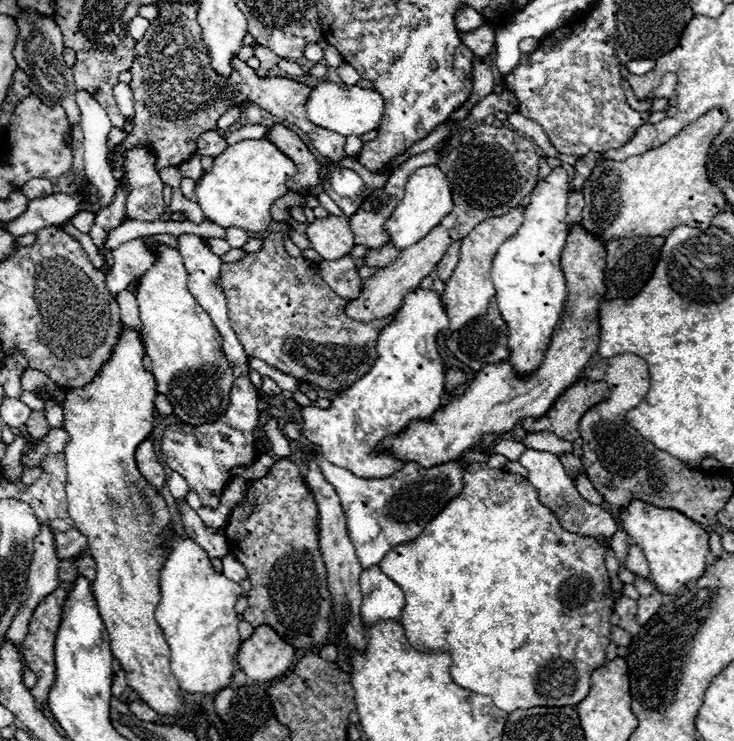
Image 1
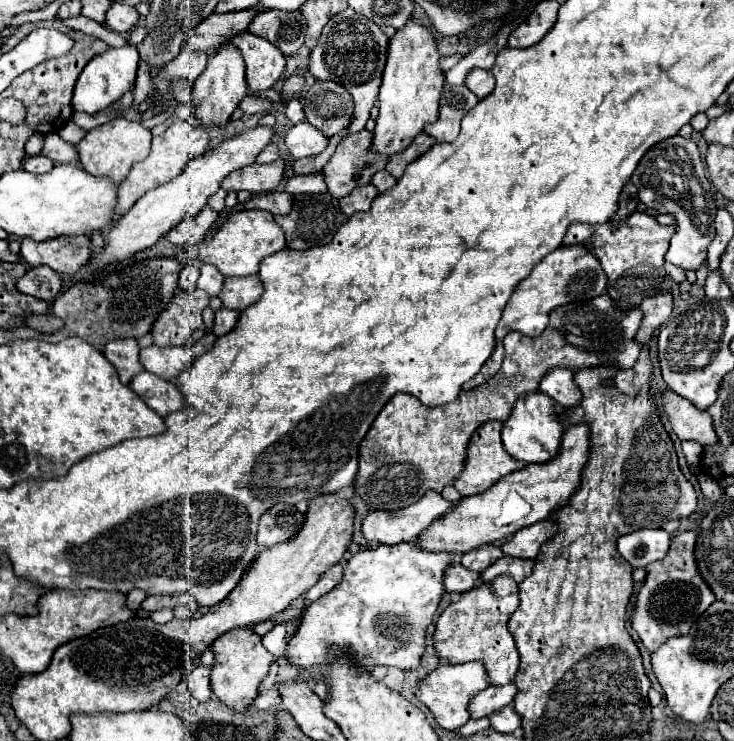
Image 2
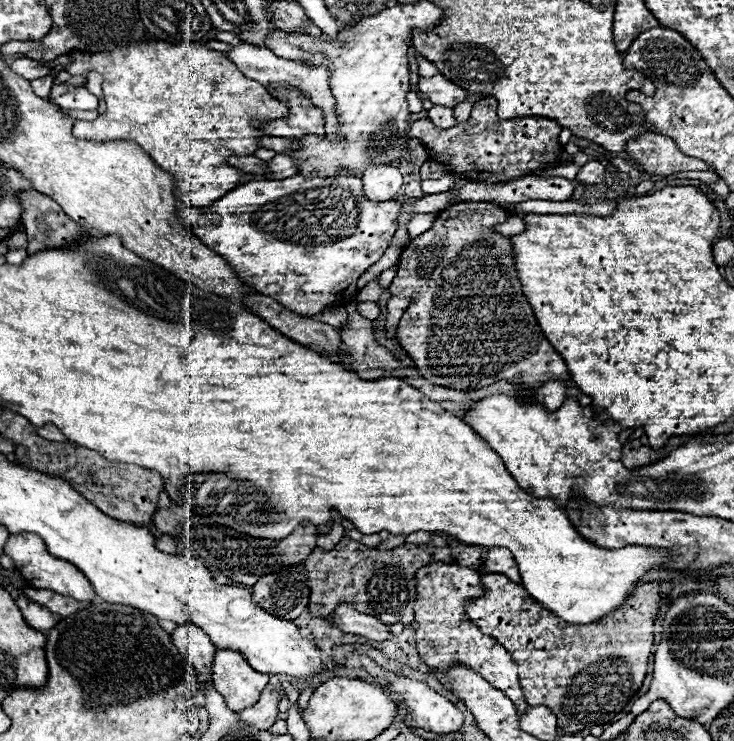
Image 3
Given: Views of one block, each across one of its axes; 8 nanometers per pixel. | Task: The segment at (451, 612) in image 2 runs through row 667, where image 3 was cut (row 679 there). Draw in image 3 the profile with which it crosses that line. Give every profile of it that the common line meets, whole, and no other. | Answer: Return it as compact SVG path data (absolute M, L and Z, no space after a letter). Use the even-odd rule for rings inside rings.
M430 564L416 572L416 582L416 650L422 662L434 670L464 666L482 674L482 678L486 678L494 688L502 690L516 704L518 712L524 714L528 710L528 702L524 700L518 682L518 664L494 638L482 634L464 612L468 600L480 598L484 594L478 572L474 568L464 568L458 564Z

